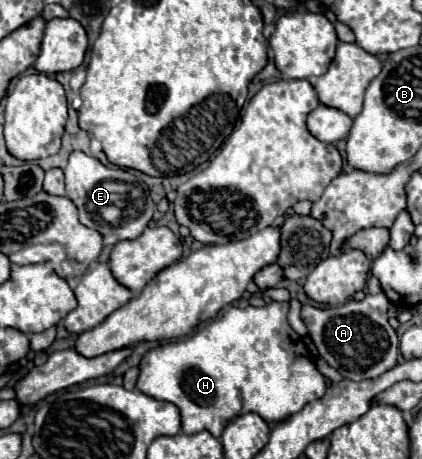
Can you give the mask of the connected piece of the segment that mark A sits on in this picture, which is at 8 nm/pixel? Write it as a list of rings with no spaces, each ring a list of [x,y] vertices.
[[[383,293],[367,295],[363,301],[349,301],[339,307],[301,307],[301,319],[309,329],[309,337],[315,343],[319,357],[337,369],[345,379],[363,381],[375,379],[389,371],[397,363],[399,339],[395,329],[387,321],[389,299]]]

